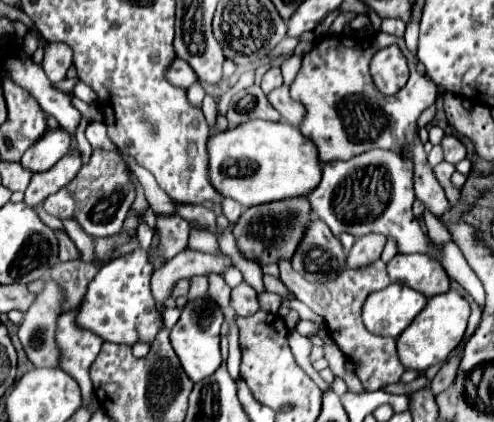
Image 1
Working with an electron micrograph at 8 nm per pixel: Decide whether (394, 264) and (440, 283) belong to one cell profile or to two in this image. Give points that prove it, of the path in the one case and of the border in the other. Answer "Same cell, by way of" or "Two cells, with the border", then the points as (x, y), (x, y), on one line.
Same cell, by way of (427, 275), (431, 281)

